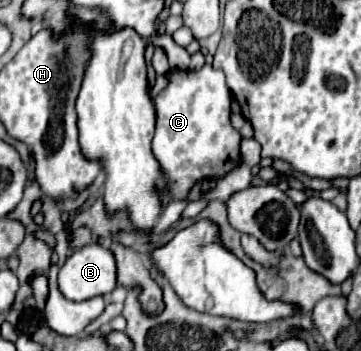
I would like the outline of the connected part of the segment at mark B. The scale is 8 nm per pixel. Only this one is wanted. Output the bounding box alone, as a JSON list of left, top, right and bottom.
[58,243,114,301]

